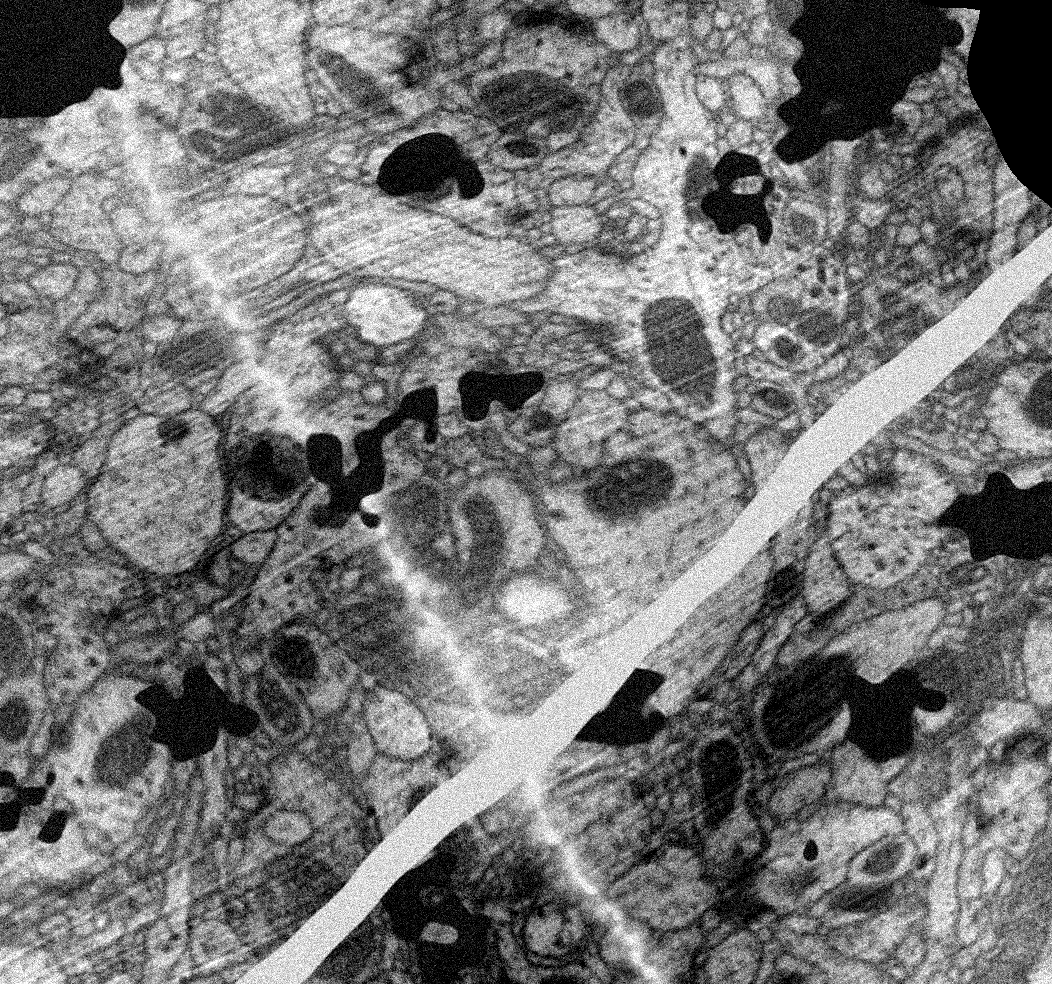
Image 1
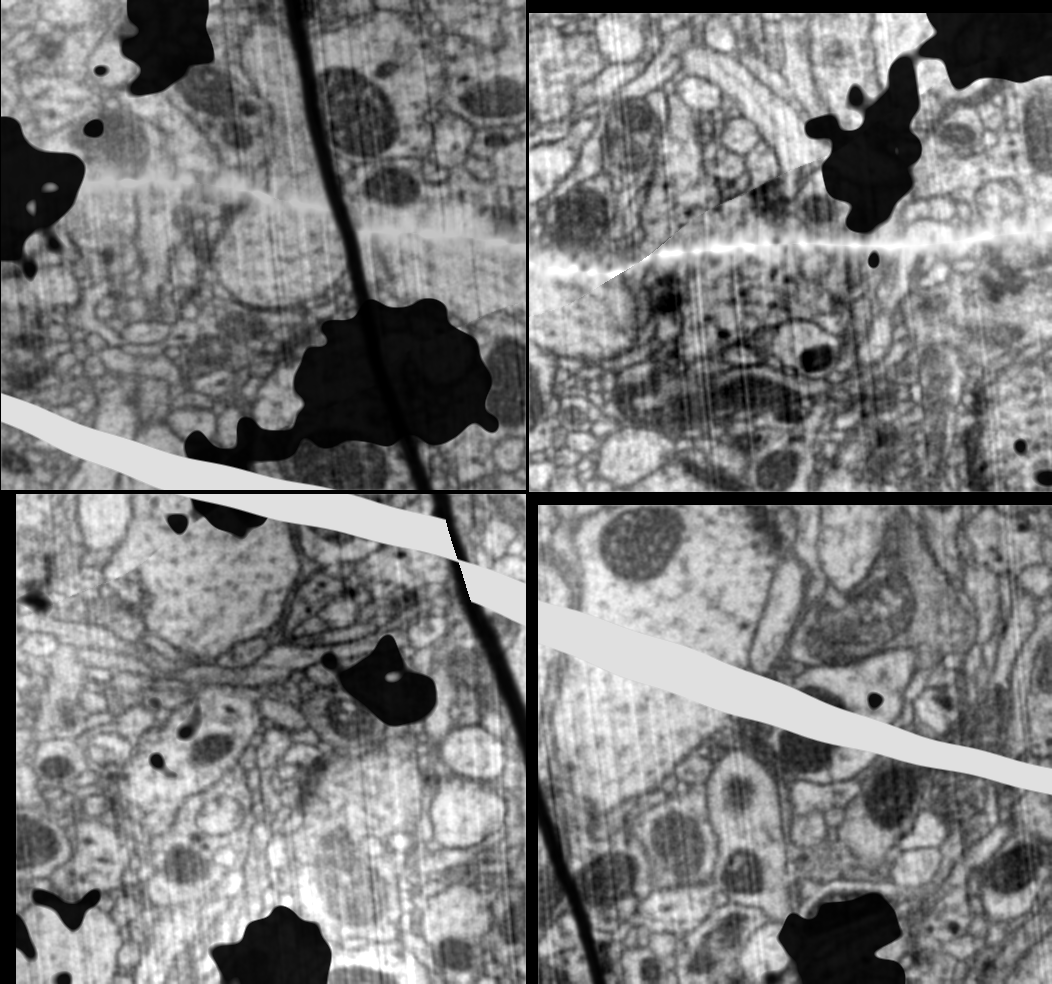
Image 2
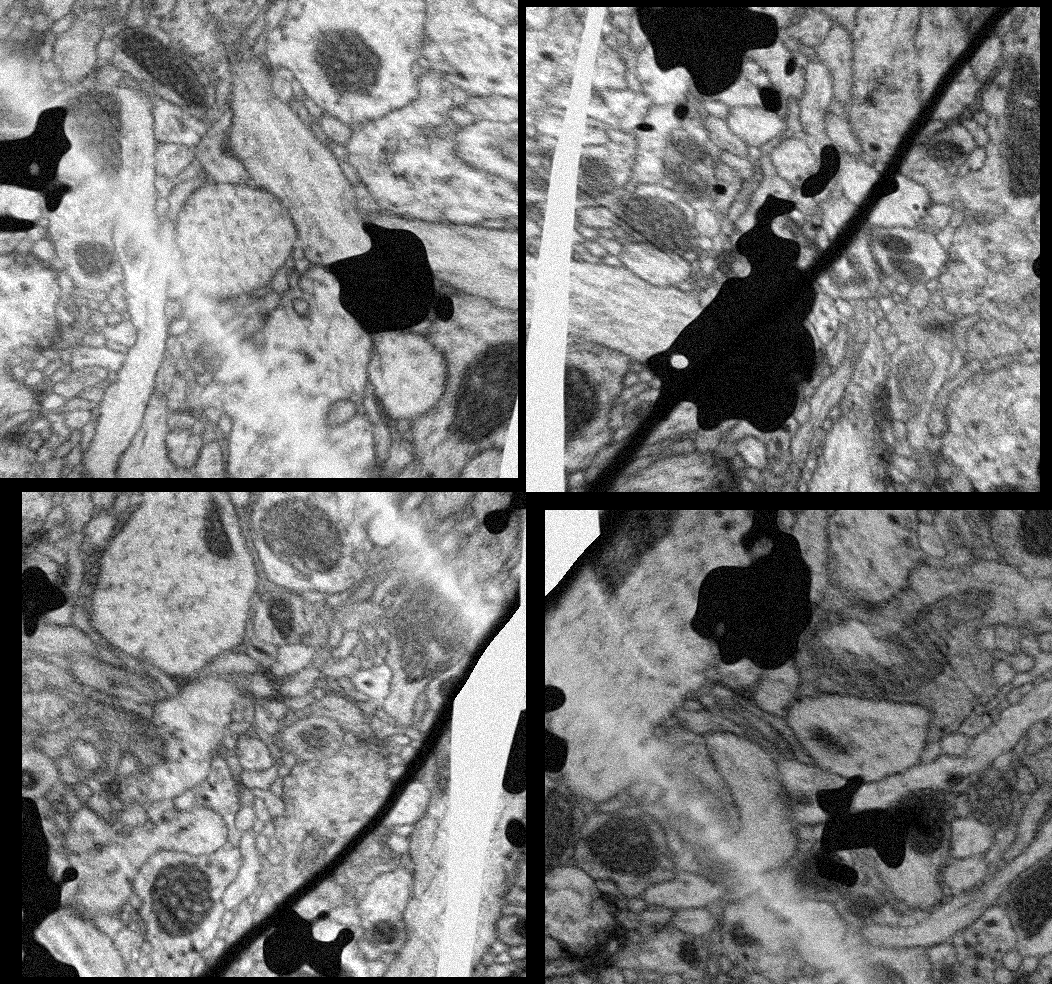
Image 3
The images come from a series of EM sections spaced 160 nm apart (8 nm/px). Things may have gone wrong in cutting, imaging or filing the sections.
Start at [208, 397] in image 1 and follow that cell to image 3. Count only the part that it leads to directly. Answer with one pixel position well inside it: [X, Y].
[210, 466]

